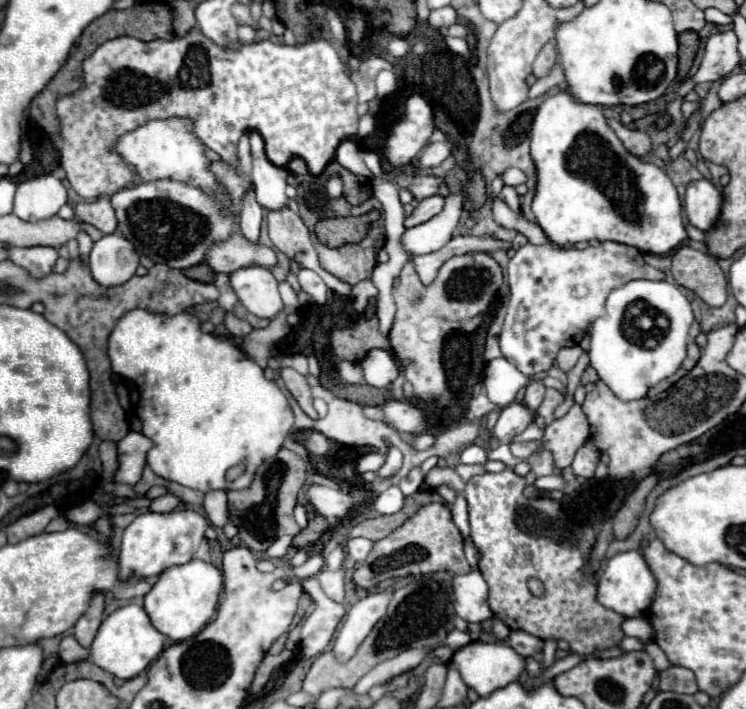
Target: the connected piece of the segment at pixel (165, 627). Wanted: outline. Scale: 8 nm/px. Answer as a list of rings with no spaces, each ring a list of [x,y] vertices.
[[[190,560],[182,566],[174,566],[160,574],[154,588],[144,598],[144,610],[148,612],[154,628],[174,642],[184,642],[196,636],[214,616],[218,596],[222,590],[222,574],[212,564],[202,560]]]

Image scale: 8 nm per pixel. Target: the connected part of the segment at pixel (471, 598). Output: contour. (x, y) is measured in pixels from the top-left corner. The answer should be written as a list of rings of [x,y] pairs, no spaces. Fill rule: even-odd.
[[[478,570],[454,578],[454,608],[456,614],[470,624],[490,618],[488,586]]]

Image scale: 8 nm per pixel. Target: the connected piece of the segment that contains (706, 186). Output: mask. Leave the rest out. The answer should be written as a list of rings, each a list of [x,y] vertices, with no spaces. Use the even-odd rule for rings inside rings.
[[[708,180],[692,182],[686,190],[684,198],[684,210],[692,226],[700,228],[702,232],[712,230],[722,214],[722,194],[714,188]]]

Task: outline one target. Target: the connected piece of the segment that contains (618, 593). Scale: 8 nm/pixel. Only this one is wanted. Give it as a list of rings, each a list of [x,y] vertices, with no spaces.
[[[630,550],[630,552],[620,552],[620,554],[612,556],[610,560],[606,560],[606,566],[598,572],[596,600],[602,606],[622,614],[624,618],[638,618],[648,612],[654,590],[656,590],[656,580],[652,578],[648,564],[644,562],[644,558],[638,550]]]

